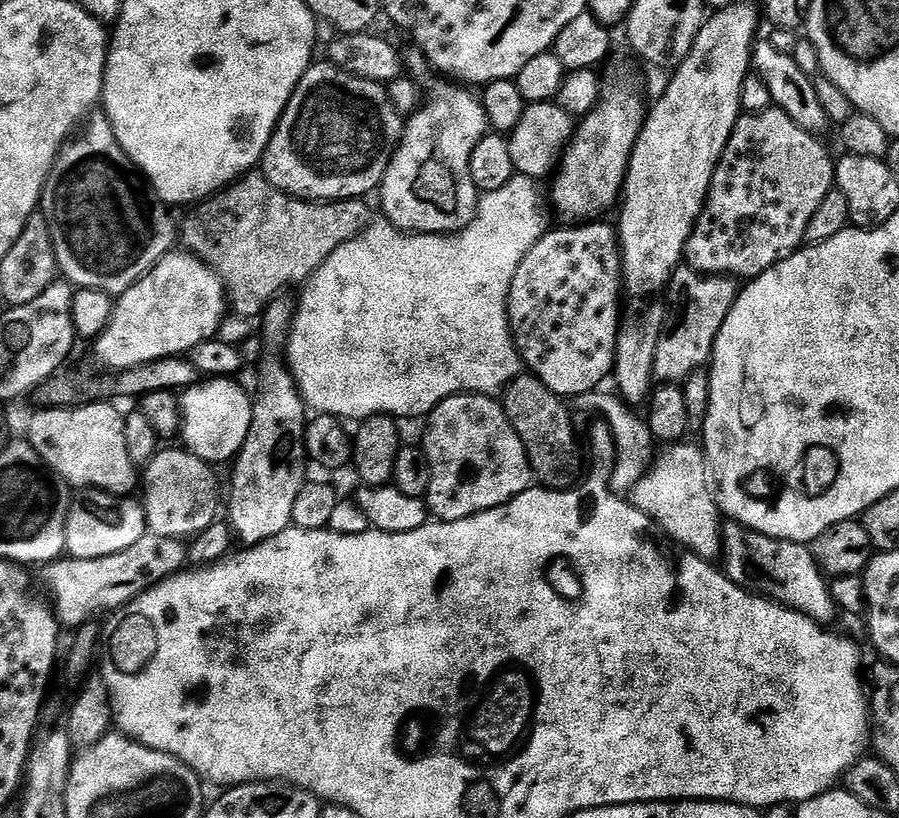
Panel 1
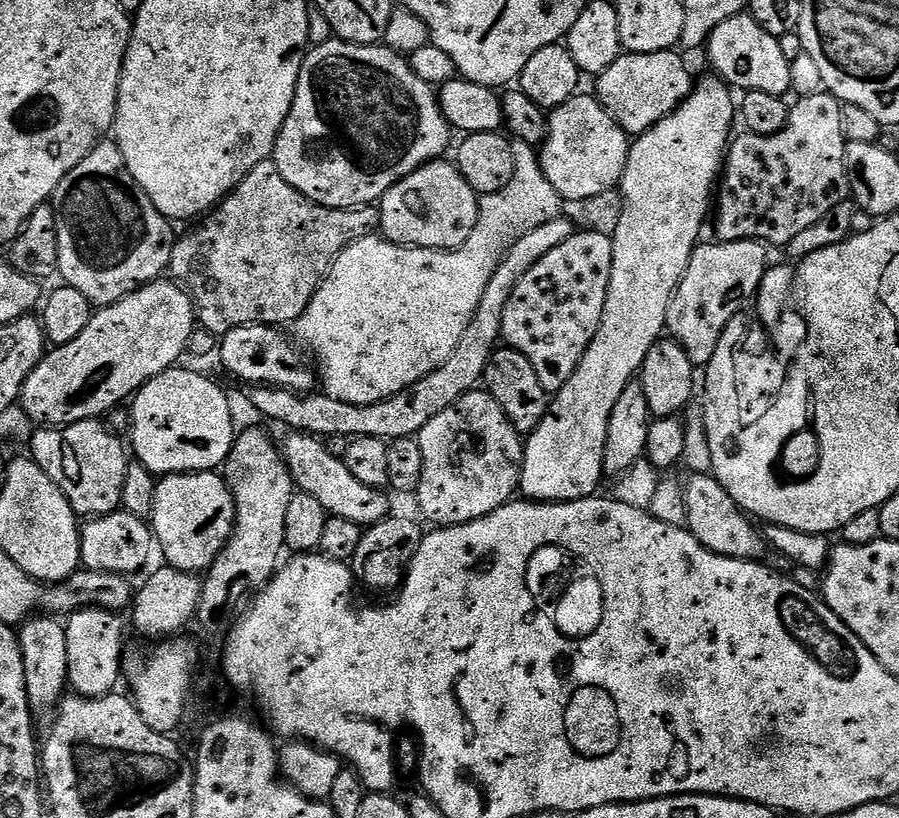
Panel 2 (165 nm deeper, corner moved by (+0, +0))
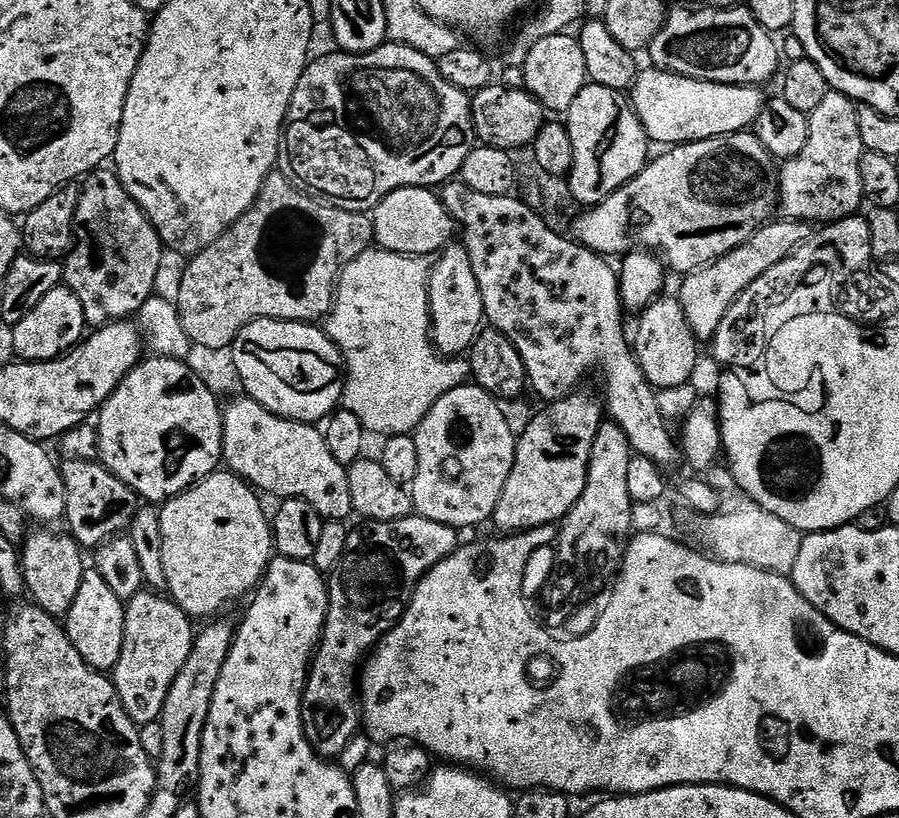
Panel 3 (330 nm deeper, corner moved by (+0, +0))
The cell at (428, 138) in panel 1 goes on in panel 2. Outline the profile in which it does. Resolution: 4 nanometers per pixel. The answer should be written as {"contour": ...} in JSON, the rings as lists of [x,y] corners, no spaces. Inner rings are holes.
{"contour":[[[441,158],[414,170],[405,180],[398,181],[378,201],[380,228],[384,239],[406,248],[429,248],[453,252],[474,234],[480,202],[478,193],[466,182],[455,163]]]}

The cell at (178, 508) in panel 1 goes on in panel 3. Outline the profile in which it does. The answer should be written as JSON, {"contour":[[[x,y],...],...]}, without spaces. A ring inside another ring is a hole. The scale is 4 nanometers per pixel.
{"contour":[[[217,470],[205,480],[165,500],[160,508],[162,518],[162,563],[166,565],[167,595],[190,618],[212,618],[227,604],[255,593],[259,588],[268,563],[274,555],[272,521],[260,505],[257,489],[240,479],[231,470]]]}

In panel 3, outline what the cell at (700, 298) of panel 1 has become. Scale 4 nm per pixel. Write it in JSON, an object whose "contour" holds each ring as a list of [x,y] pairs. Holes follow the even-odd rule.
{"contour":[[[776,218],[759,228],[749,240],[742,242],[742,246],[730,250],[730,254],[718,258],[697,272],[687,273],[683,277],[684,285],[680,288],[678,299],[697,341],[711,342],[716,337],[718,326],[722,326],[722,318],[726,318],[726,310],[734,306],[736,299],[754,282],[758,282],[758,278],[762,278],[770,266],[778,266],[782,258],[802,246],[802,242],[810,239],[812,234],[813,229],[803,220]]]}

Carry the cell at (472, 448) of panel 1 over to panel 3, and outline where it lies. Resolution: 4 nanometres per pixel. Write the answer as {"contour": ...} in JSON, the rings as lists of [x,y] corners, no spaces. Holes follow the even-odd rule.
{"contour":[[[474,382],[463,384],[434,402],[430,414],[422,418],[414,435],[418,446],[418,474],[414,474],[410,491],[415,515],[457,530],[487,525],[498,506],[498,498],[502,498],[502,490],[506,490],[506,478],[510,478],[510,470],[516,461],[518,437],[506,422],[501,401]]]}

